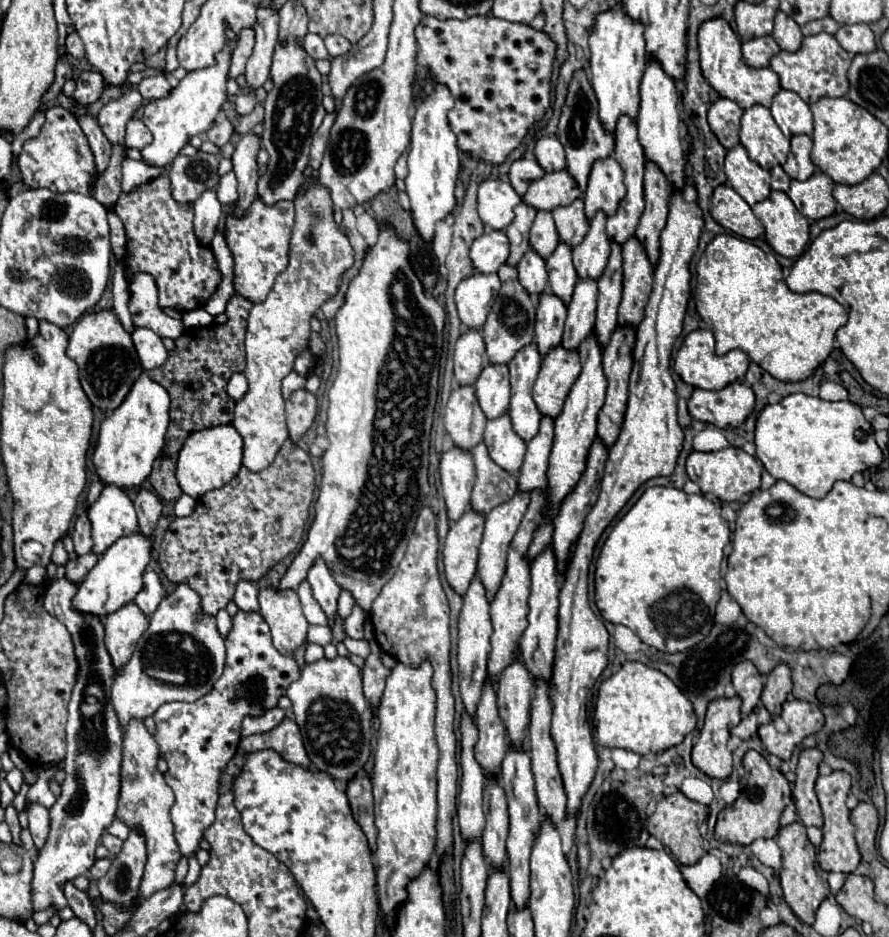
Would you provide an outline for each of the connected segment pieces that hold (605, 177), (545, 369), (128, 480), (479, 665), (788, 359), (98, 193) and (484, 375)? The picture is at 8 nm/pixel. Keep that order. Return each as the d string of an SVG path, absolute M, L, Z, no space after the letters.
M613 156L599 160L593 164L589 186L585 190L585 216L591 220L595 212L603 210L607 216L617 212L617 206L625 198L625 184L623 184L623 170Z
M553 348L541 362L537 382L533 386L533 400L543 416L557 418L563 410L563 402L581 372L577 350Z
M147 374L133 384L123 404L101 422L97 446L93 452L93 466L103 484L117 486L123 490L139 488L151 474L153 462L165 444L165 432L169 426L169 394L153 382Z
M475 578L463 596L463 610L459 616L459 692L465 706L465 712L475 718L477 702L481 700L483 682L487 676L487 658L489 658L489 636L491 636L491 620L489 620L489 602L485 598L485 590Z
M719 234L705 248L697 264L697 312L707 326L711 326L717 340L717 354L729 350L743 350L755 364L781 382L799 382L809 378L833 350L835 332L847 322L847 310L833 298L819 292L793 294L783 278L783 269L775 254L766 253L737 236Z
M115 146L113 148L113 156L109 162L109 168L101 174L101 178L95 184L95 192L93 198L97 202L101 202L105 208L113 208L113 204L117 202L121 190L121 160L123 160L123 148Z
M487 364L475 382L475 390L479 406L487 416L487 420L505 414L509 410L509 398L511 398L507 366Z

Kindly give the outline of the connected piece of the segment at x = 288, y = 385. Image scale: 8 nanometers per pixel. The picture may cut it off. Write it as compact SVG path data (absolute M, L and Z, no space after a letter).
M291 372L291 374L287 374L287 378L282 380L281 391L283 398L287 400L293 392L300 388L304 388L306 384L306 379L299 376L297 372Z

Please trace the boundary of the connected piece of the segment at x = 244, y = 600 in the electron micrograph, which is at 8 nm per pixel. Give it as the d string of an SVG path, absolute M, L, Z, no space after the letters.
M241 580L237 584L233 600L235 600L237 608L243 610L243 612L259 612L259 600L257 600L257 596L259 596L257 586L251 584L251 582L247 582L247 580Z

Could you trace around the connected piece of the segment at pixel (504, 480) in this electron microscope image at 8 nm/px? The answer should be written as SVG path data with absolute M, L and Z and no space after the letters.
M483 442L477 444L471 454L477 468L471 510L477 510L477 514L489 514L493 506L499 506L505 498L513 498L513 494L517 494L517 480L489 458Z

